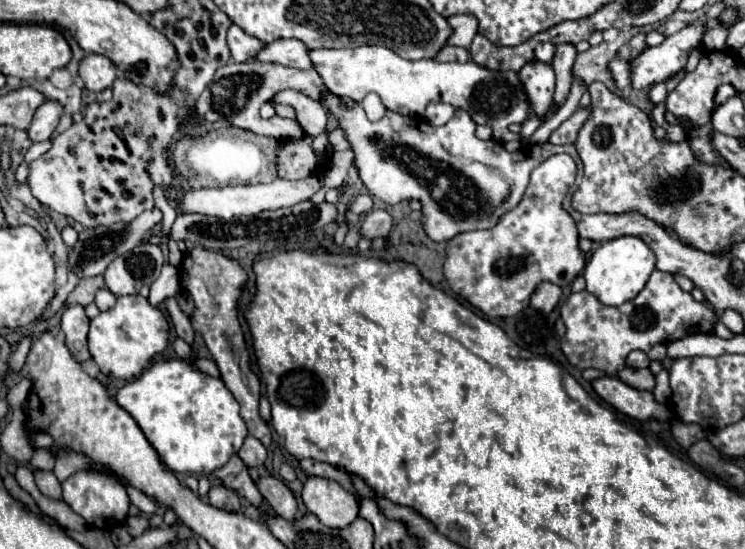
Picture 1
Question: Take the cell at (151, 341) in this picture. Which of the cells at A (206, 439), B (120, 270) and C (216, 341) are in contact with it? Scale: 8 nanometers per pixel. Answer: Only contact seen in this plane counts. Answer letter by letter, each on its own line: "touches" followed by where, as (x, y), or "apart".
A: touches (143, 370)
B: touches (128, 294)
C: apart

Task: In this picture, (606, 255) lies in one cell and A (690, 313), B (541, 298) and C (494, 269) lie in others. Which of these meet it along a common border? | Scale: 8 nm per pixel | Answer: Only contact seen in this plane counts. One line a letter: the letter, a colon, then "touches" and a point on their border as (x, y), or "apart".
A: touches (623, 302)
B: apart
C: touches (584, 265)

